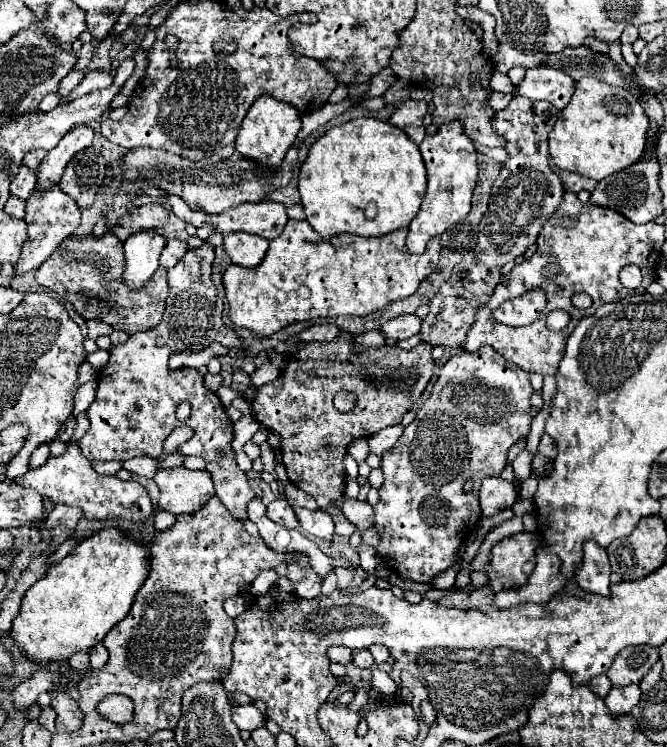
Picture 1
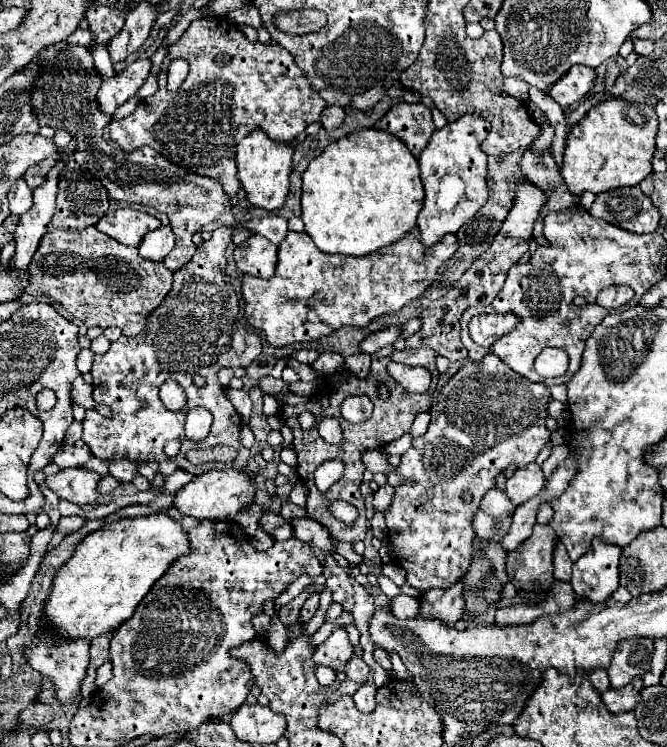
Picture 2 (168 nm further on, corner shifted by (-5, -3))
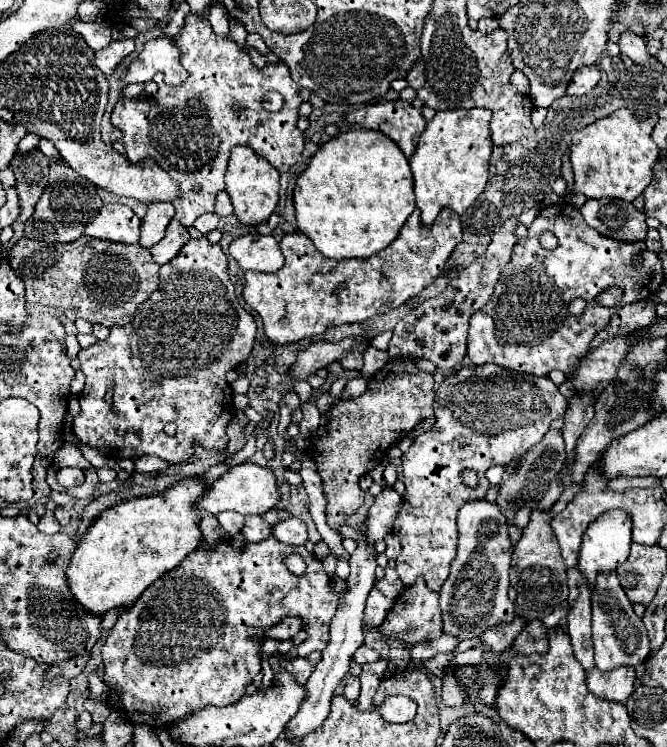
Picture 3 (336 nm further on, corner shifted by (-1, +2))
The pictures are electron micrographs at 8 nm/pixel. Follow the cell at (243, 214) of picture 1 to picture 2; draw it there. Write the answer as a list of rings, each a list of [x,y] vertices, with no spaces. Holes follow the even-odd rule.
[[[265,215],[261,219],[253,219],[247,223],[239,223],[237,227],[219,227],[213,231],[209,241],[203,241],[201,247],[197,247],[197,253],[193,255],[193,259],[183,265],[179,271],[173,273],[173,287],[169,291],[169,295],[163,299],[163,303],[149,315],[149,323],[145,325],[145,329],[137,335],[137,337],[125,337],[121,335],[119,341],[111,343],[109,351],[105,355],[95,355],[95,363],[91,369],[93,375],[93,399],[97,405],[109,405],[111,407],[111,417],[103,417],[99,415],[95,409],[87,411],[85,421],[83,421],[83,443],[91,449],[91,453],[103,461],[117,461],[117,459],[129,459],[129,461],[137,461],[137,463],[159,463],[159,461],[167,461],[163,447],[167,441],[171,439],[179,439],[181,441],[181,453],[177,457],[173,457],[175,465],[189,471],[191,475],[199,475],[205,473],[209,469],[221,469],[225,465],[221,463],[199,463],[193,465],[191,461],[187,461],[187,451],[191,449],[205,449],[205,447],[215,447],[215,445],[231,445],[239,451],[237,459],[233,461],[231,467],[235,469],[245,469],[247,461],[249,461],[249,449],[241,445],[239,441],[239,431],[241,431],[241,417],[235,411],[235,407],[231,405],[231,401],[225,397],[221,383],[217,379],[217,369],[221,367],[247,367],[259,353],[261,353],[261,337],[255,331],[247,331],[249,327],[245,323],[241,323],[241,313],[239,313],[239,299],[235,295],[235,291],[231,289],[231,285],[227,283],[225,277],[225,249],[231,243],[235,231],[239,229],[247,229],[251,233],[259,233],[263,237],[267,237],[271,243],[279,245],[285,237],[287,237],[287,219],[281,215]],[[199,373],[207,379],[207,385],[203,389],[197,389],[193,385],[193,375]],[[165,379],[177,379],[179,385],[183,385],[185,393],[187,393],[187,405],[185,409],[173,413],[169,409],[165,409],[165,405],[159,399],[159,387]],[[193,407],[205,407],[211,411],[213,415],[213,425],[211,425],[211,435],[205,441],[193,443],[187,441],[183,435],[183,425],[185,425],[185,415],[189,409]]]

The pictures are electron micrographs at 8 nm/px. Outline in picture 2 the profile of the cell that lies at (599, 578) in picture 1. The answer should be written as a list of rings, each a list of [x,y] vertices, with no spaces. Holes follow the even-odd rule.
[[[595,539],[591,551],[573,563],[571,585],[577,597],[587,597],[593,603],[607,601],[619,587],[619,557],[621,547]]]

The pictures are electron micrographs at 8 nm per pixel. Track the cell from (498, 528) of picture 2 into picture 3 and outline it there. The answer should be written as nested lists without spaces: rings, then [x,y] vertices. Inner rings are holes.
[[[485,500],[467,502],[459,510],[457,526],[457,556],[451,562],[451,574],[439,592],[439,604],[443,614],[443,632],[461,642],[465,638],[481,636],[489,628],[515,620],[515,606],[507,596],[513,544],[509,540],[505,516],[497,504]]]

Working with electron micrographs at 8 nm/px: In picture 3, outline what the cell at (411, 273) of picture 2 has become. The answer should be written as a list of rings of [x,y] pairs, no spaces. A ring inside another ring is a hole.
[[[443,208],[431,228],[421,224],[419,210],[415,210],[415,218],[405,222],[399,236],[385,250],[365,260],[329,260],[301,232],[285,234],[281,240],[285,266],[275,274],[245,272],[243,298],[261,316],[271,342],[297,342],[323,334],[329,326],[363,322],[401,306],[441,274],[461,236],[459,216],[451,208]]]

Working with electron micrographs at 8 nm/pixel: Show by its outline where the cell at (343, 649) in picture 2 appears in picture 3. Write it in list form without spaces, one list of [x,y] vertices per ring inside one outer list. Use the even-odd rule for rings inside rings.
[[[267,538],[267,540],[259,542],[259,544],[245,544],[245,548],[233,548],[229,542],[219,544],[213,552],[203,550],[203,548],[197,548],[177,568],[173,568],[171,572],[167,572],[165,576],[161,576],[157,582],[153,582],[139,596],[139,600],[129,610],[125,610],[125,614],[119,616],[119,620],[111,628],[111,634],[109,634],[109,638],[107,638],[107,642],[105,642],[105,646],[103,646],[101,652],[103,652],[103,664],[105,664],[105,682],[121,688],[121,704],[123,704],[123,710],[127,712],[127,716],[129,716],[129,720],[133,724],[147,724],[151,728],[167,728],[169,724],[173,724],[179,718],[185,718],[193,710],[199,710],[199,708],[205,708],[205,706],[229,706],[229,704],[237,702],[245,694],[245,688],[253,682],[255,674],[261,670],[261,644],[255,642],[253,636],[263,638],[265,636],[265,630],[269,630],[273,624],[281,622],[285,616],[297,616],[297,618],[301,618],[303,630],[307,632],[305,642],[299,646],[299,656],[301,658],[307,658],[313,650],[323,650],[325,648],[325,644],[329,642],[329,620],[331,620],[331,616],[333,616],[333,612],[337,608],[339,598],[333,592],[329,574],[323,570],[321,562],[317,558],[313,558],[311,552],[305,550],[307,572],[303,576],[295,576],[295,574],[291,574],[285,568],[283,558],[287,554],[291,554],[293,550],[295,550],[293,546],[287,546],[287,544],[283,544],[283,542],[275,540],[275,538]]]

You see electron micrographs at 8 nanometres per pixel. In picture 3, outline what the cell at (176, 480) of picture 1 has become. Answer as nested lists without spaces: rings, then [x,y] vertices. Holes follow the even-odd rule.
[[[245,462],[245,464],[233,466],[225,476],[215,480],[211,484],[211,488],[205,492],[203,500],[197,504],[197,508],[201,512],[209,512],[209,514],[219,514],[219,512],[225,512],[225,510],[233,510],[233,512],[239,512],[243,516],[249,516],[249,514],[259,514],[261,516],[267,510],[275,508],[279,500],[281,500],[281,492],[279,492],[277,478],[275,478],[273,470],[265,468],[265,466]]]

